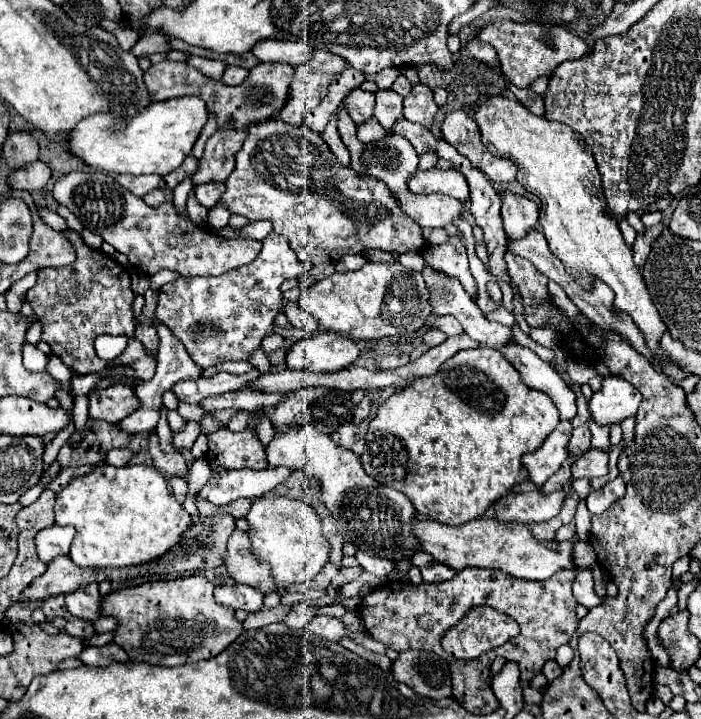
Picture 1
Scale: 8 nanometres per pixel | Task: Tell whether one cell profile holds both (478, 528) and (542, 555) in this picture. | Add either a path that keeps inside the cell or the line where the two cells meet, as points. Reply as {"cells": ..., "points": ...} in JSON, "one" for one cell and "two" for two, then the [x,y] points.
{"cells":"one","points":[[517,542]]}

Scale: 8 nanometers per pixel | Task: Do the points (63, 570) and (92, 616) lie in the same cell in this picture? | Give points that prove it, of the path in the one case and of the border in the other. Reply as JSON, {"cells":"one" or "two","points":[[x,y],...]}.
{"cells":"two","points":[[64,596],[68,596],[68,594],[71,593],[80,592],[80,590],[84,589],[87,585],[98,584]]}

